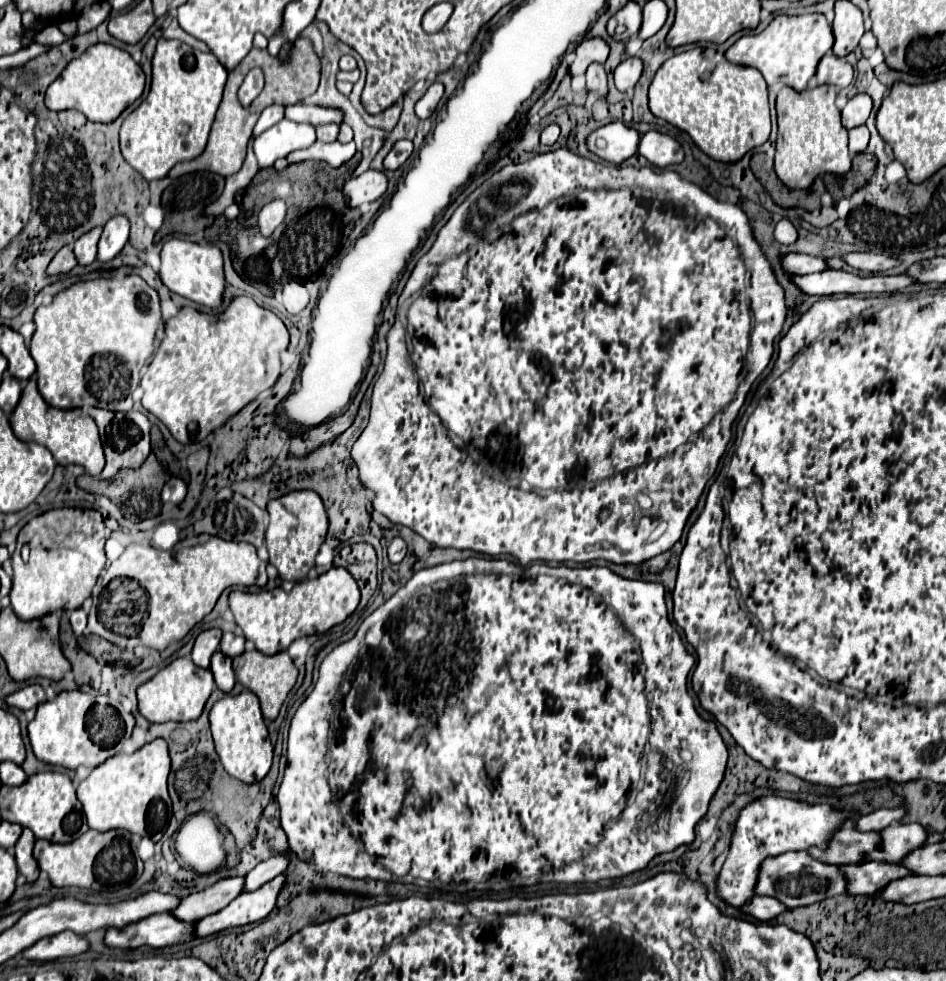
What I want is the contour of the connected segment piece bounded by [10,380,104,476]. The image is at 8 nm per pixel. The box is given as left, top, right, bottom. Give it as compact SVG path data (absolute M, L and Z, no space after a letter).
M28 380L22 398L10 416L12 430L16 438L24 442L38 442L46 446L52 454L54 460L62 466L68 464L80 464L84 466L92 476L98 476L104 470L104 452L102 452L102 442L98 436L98 426L94 418L84 414L82 408L72 408L72 410L60 410L52 408L38 392L36 380Z

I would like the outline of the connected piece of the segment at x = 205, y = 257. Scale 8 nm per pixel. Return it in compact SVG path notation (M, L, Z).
M172 238L164 244L160 258L162 258L162 264L160 264L158 276L166 288L208 308L218 308L222 304L222 292L224 292L226 280L224 280L220 248L212 244L200 246L196 242Z

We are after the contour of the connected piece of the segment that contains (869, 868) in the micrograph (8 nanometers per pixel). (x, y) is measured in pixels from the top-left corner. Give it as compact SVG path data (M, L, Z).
M864 862L864 864L840 866L840 870L848 878L848 894L866 894L866 896L874 896L876 890L882 890L884 886L888 886L888 882L894 882L896 878L912 876L912 872L908 872L906 866L890 862Z

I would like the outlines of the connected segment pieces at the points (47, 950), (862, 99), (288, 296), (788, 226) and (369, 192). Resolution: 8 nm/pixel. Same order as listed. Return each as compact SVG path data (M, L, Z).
M64 932L64 934L56 934L52 938L42 938L34 946L30 946L28 952L24 950L22 954L36 962L50 962L50 960L58 960L58 958L78 956L78 954L86 952L88 948L90 948L90 942L84 936Z
M860 92L848 100L848 104L842 110L842 124L850 130L856 126L866 124L872 110L872 98L866 92Z
M288 282L282 292L282 302L290 314L300 314L310 300L310 292L302 282Z
M780 220L778 224L776 224L776 230L774 230L774 238L780 242L780 244L792 244L792 242L796 242L796 238L798 238L798 230L796 230L796 226L790 222L790 220Z
M366 170L364 174L350 178L344 184L346 204L350 208L360 208L362 204L372 204L386 192L386 186L388 186L388 180L386 180L384 172Z

